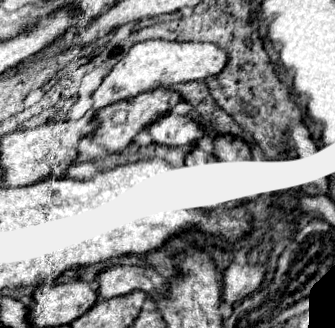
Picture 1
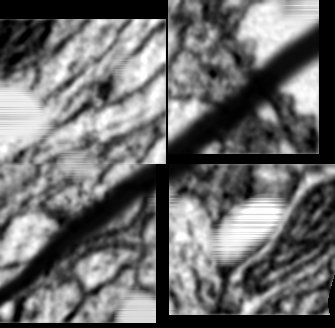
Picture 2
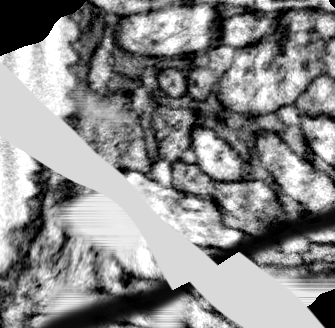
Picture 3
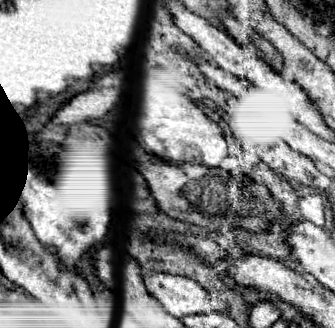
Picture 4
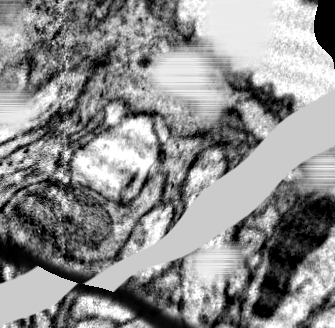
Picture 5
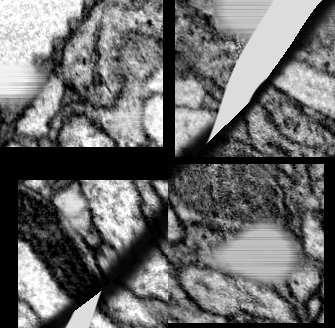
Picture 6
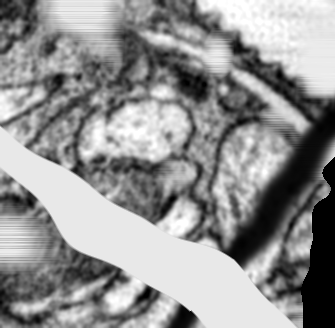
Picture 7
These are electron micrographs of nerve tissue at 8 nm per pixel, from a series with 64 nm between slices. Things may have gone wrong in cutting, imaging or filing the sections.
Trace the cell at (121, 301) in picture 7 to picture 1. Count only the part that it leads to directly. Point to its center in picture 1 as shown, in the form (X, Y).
(172, 129)

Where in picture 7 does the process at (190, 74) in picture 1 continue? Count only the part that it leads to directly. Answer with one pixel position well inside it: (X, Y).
(151, 130)

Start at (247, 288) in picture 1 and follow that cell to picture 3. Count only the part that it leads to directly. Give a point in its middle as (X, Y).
(240, 29)

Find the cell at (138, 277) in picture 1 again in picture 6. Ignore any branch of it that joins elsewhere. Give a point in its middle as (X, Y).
(216, 293)

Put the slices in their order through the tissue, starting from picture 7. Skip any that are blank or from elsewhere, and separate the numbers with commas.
7, 6, 5, 4, 3, 2, 1

